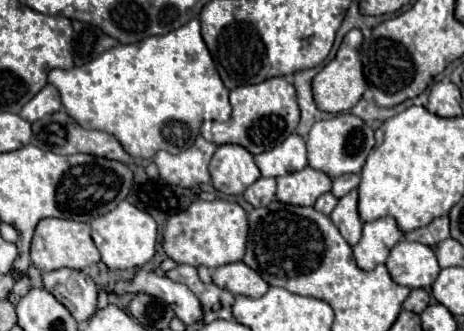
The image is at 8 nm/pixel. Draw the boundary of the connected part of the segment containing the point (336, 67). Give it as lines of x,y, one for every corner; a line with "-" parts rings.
350,30
344,36
344,42
332,62
328,62
312,80
312,90
314,90
314,100
316,106
324,112
338,114
338,112
348,112
350,108
356,106
356,102
362,98
366,90
366,80
362,74
362,62
360,62
360,44
362,44
362,32
360,30

